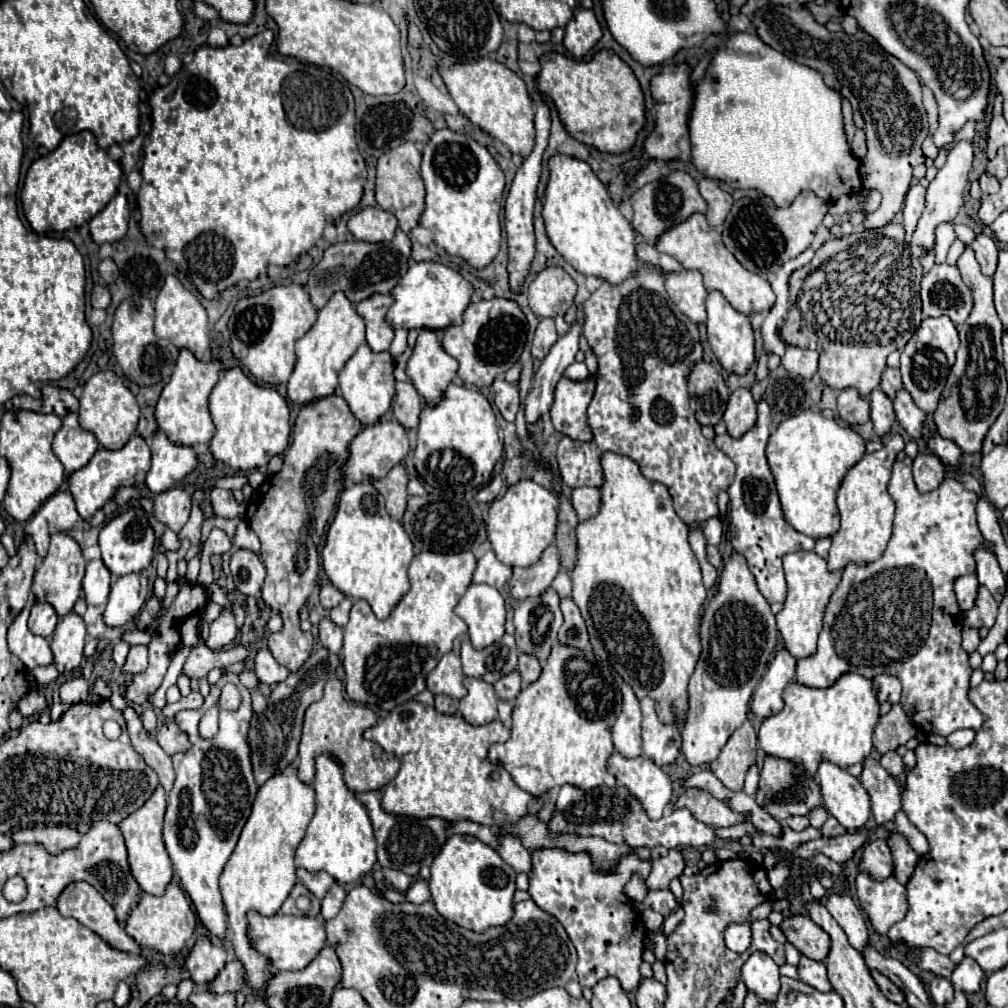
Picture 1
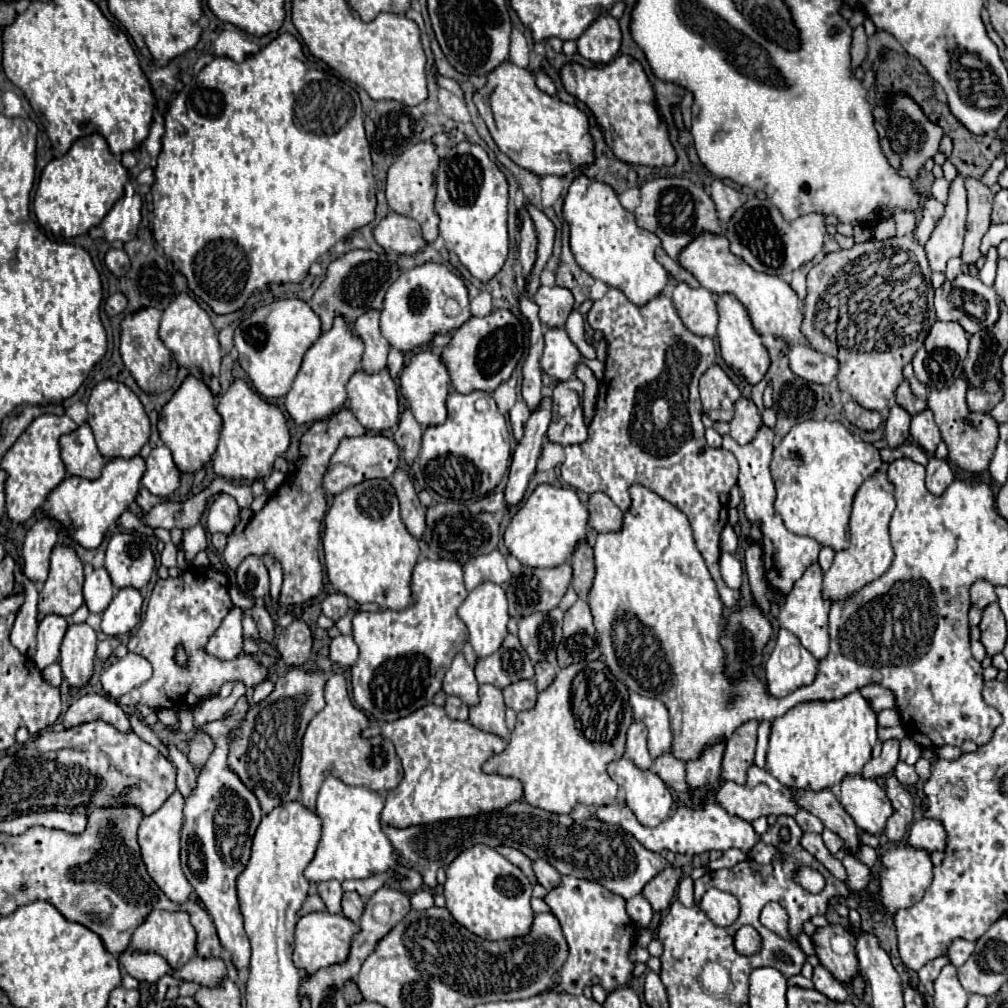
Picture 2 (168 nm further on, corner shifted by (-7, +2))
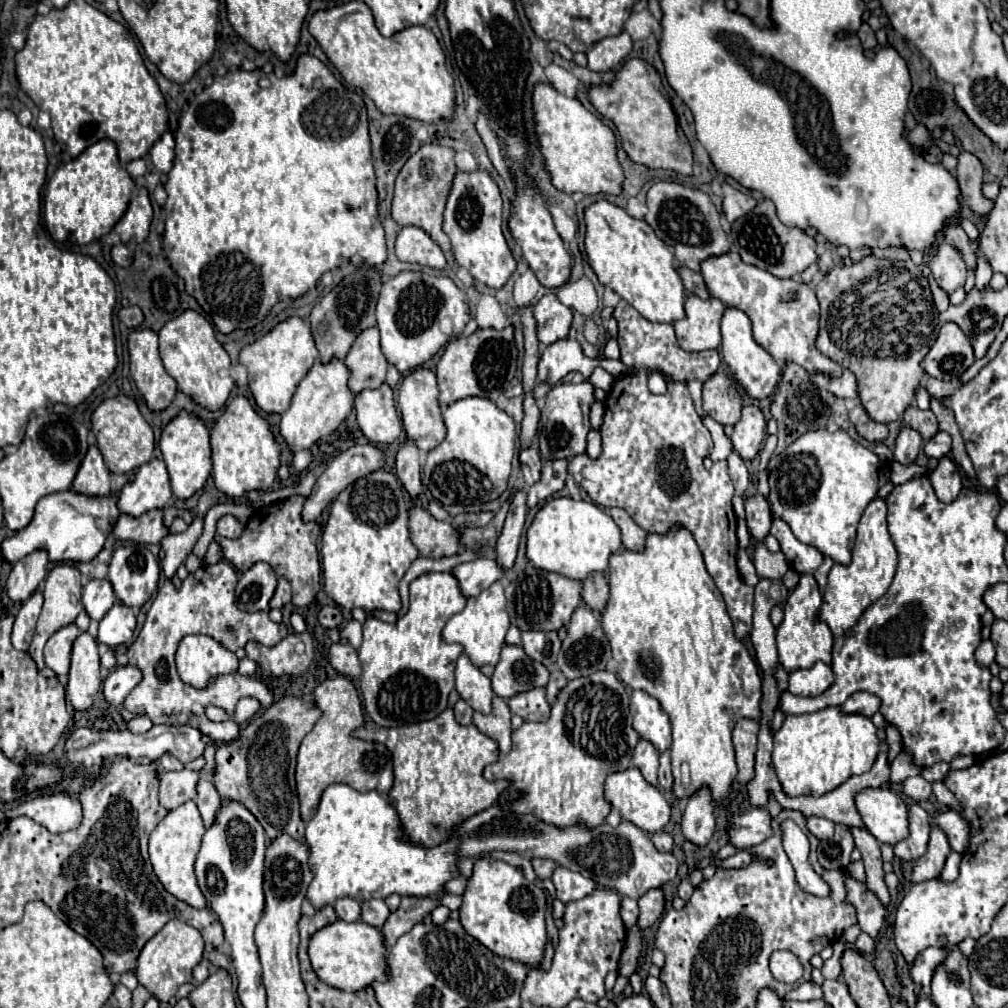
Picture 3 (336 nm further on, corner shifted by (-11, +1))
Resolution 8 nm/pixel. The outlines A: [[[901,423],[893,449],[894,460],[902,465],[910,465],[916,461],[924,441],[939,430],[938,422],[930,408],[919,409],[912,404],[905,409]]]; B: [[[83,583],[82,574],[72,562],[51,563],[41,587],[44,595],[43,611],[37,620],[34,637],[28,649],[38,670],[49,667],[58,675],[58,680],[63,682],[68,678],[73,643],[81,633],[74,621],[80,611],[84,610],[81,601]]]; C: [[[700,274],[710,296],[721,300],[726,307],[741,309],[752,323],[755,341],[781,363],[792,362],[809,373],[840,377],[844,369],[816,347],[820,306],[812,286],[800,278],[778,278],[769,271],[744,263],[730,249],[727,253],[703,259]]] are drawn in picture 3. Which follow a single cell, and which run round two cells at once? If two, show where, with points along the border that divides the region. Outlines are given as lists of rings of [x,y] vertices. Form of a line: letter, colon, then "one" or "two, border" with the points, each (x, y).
A: two, border (901, 424), (911, 426), (924, 440)
B: two, border (73, 623), (69, 622), (61, 626), (44, 644), (42, 654), (43, 662), (46, 666)
C: one

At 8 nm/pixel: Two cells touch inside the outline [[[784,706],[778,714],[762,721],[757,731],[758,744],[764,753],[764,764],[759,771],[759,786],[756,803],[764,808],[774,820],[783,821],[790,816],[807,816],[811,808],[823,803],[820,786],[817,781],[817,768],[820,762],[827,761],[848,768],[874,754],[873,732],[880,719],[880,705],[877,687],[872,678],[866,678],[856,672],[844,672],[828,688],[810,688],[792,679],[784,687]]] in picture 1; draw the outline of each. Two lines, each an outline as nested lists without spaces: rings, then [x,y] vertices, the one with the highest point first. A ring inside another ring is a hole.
[[[844,672],[828,688],[810,688],[792,679],[784,687],[783,698],[782,710],[763,720],[757,731],[759,748],[766,755],[771,754],[801,764],[810,776],[815,776],[820,762],[831,762],[846,769],[859,762],[864,763],[866,757],[874,754],[873,732],[880,719],[881,703],[878,701],[877,687],[872,678],[866,678],[856,672]]]
[[[771,754],[766,755],[759,771],[759,786],[755,799],[761,808],[778,821],[795,815],[807,816],[811,808],[823,803],[817,777],[810,776],[801,764]]]

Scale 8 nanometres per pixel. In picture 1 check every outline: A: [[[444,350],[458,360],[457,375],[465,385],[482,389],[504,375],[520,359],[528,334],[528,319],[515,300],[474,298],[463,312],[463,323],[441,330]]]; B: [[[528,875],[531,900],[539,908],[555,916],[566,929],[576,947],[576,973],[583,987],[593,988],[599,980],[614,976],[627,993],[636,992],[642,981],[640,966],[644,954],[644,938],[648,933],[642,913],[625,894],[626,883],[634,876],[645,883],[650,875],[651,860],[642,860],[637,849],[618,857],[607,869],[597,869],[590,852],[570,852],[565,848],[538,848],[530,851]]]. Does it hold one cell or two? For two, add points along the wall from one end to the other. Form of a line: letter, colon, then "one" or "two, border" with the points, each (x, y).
A: one
B: one

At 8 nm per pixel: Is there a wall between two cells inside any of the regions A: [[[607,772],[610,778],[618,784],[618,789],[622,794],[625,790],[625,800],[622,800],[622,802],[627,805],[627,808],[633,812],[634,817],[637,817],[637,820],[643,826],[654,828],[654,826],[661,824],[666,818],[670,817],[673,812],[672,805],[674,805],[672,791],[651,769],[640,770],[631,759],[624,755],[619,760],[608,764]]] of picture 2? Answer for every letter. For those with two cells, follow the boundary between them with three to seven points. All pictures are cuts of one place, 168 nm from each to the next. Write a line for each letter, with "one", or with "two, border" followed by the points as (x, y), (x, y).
A: one

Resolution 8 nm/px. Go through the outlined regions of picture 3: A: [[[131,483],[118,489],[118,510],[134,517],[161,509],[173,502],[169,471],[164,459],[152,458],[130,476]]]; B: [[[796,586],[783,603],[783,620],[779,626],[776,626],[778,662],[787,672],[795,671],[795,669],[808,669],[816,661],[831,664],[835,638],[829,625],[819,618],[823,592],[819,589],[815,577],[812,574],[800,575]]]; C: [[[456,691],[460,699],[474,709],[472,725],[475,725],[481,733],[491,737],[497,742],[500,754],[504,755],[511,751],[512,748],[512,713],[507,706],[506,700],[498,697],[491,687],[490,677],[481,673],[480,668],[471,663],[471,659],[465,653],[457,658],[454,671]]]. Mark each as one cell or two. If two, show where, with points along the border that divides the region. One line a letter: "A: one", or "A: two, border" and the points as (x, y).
A: one
B: one
C: two, border (495, 694), (491, 699), (491, 708), (488, 713), (474, 712)

